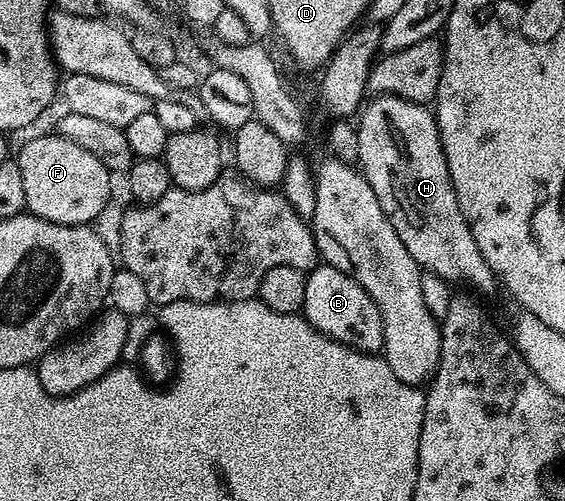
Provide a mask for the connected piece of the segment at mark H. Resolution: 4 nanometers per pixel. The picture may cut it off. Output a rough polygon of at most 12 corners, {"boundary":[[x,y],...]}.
{"boundary":[[363,105],[359,167],[421,269],[498,281],[458,206],[435,115]]}

